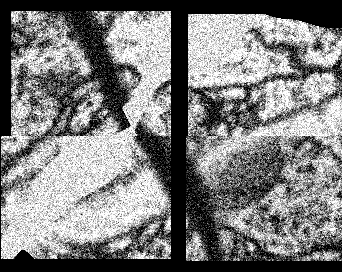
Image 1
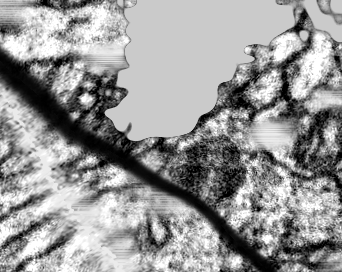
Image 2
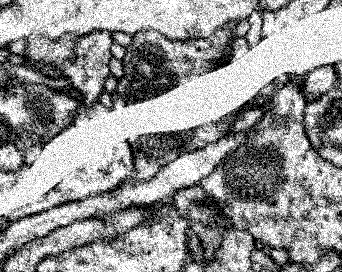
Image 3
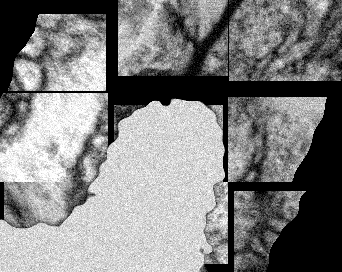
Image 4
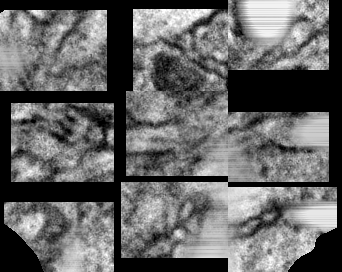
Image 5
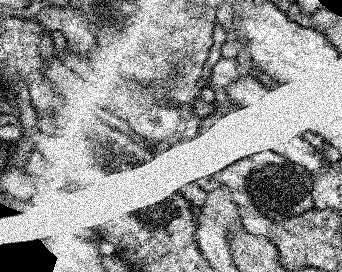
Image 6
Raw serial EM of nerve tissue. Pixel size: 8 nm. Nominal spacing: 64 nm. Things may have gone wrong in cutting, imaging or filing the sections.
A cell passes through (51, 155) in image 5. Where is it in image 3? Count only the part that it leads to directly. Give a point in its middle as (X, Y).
(275, 186)

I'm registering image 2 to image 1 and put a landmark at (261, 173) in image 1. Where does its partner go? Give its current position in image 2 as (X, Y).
(233, 176)

